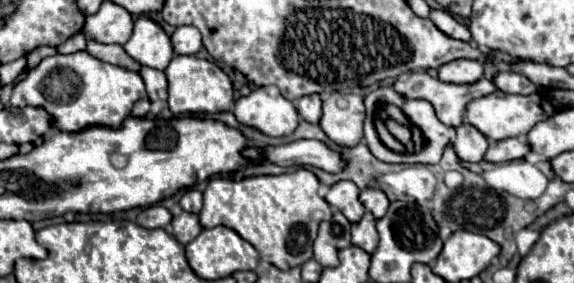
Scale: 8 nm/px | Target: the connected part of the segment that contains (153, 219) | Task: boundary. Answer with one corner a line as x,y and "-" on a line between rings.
148,206
138,214
136,224
142,228
166,228
170,220
172,214
164,206

